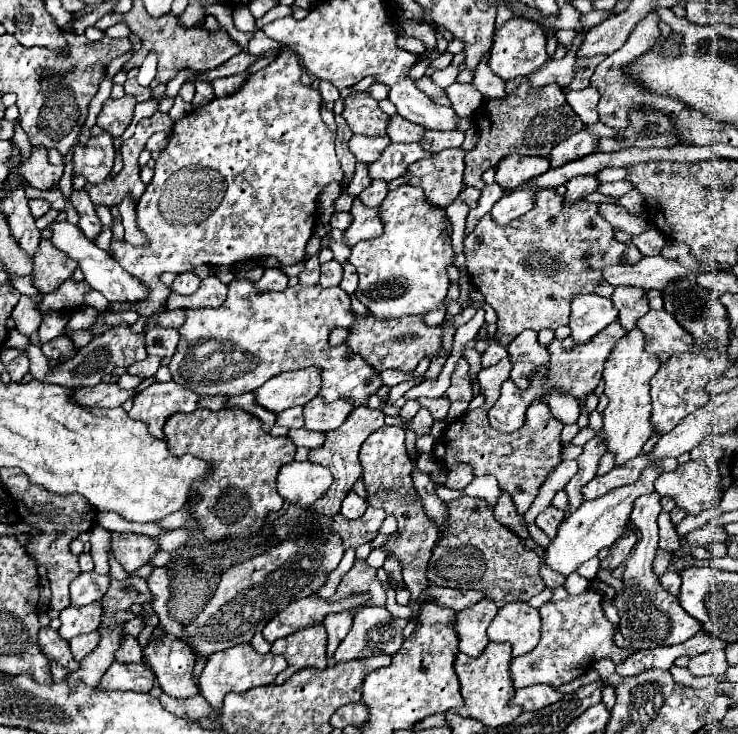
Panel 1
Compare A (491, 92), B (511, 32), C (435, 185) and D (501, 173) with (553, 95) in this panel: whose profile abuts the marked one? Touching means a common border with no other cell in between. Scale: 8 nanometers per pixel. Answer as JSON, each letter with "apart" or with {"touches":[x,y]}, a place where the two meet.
{"A":{"touches":[501,98]},"B":{"touches":[515,78]},"C":{"touches":[463,169]},"D":{"touches":[521,155]}}

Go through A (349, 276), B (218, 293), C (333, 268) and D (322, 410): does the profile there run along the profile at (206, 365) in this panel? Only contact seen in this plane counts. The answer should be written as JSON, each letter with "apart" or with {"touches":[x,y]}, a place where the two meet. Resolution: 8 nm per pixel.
{"A":{"touches":[343,290]},"B":{"touches":[210,307]},"C":{"touches":[328,287]},"D":{"touches":[336,399]}}

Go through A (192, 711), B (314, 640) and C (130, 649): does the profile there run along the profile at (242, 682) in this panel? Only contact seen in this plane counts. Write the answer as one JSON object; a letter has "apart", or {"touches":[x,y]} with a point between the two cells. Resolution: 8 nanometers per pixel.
{"A":{"touches":[206,700]},"B":{"touches":[286,662]},"C":"apart"}

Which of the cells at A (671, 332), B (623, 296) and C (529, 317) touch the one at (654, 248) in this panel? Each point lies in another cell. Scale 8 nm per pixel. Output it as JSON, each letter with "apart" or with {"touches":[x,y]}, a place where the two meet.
{"A":"apart","B":"apart","C":{"touches":[636,248]}}

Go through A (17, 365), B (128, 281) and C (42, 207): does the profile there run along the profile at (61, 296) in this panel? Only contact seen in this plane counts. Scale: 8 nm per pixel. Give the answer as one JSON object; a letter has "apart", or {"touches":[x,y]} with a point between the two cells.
{"A":"apart","B":{"touches":[87,284]},"C":"apart"}

